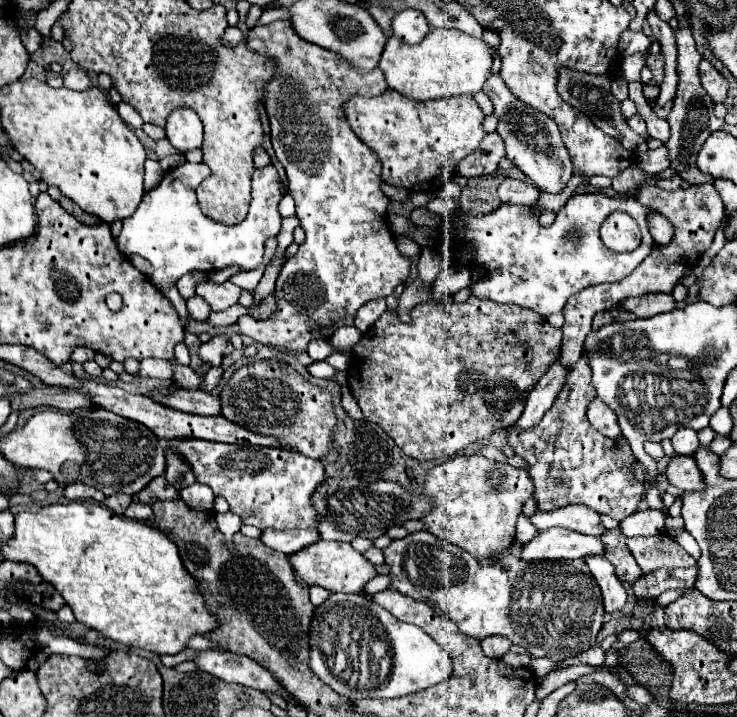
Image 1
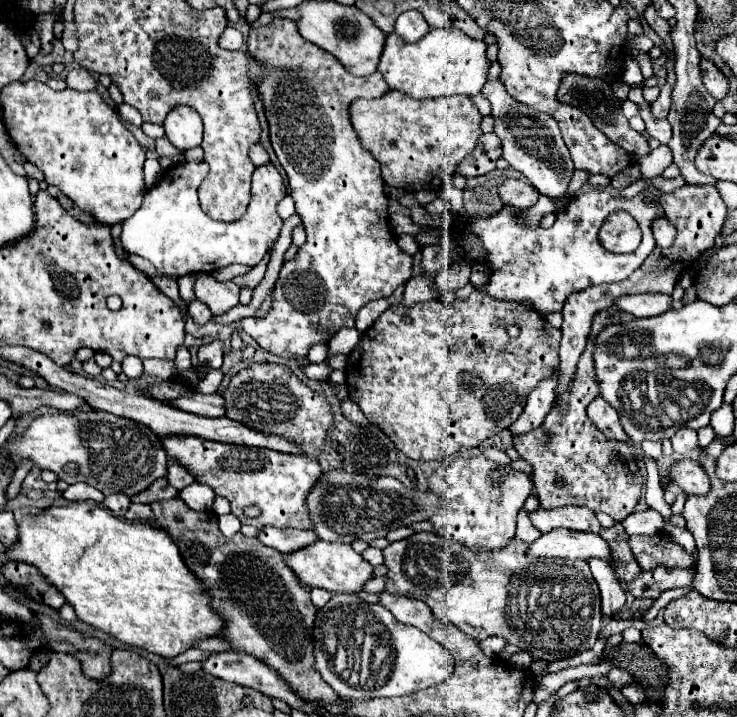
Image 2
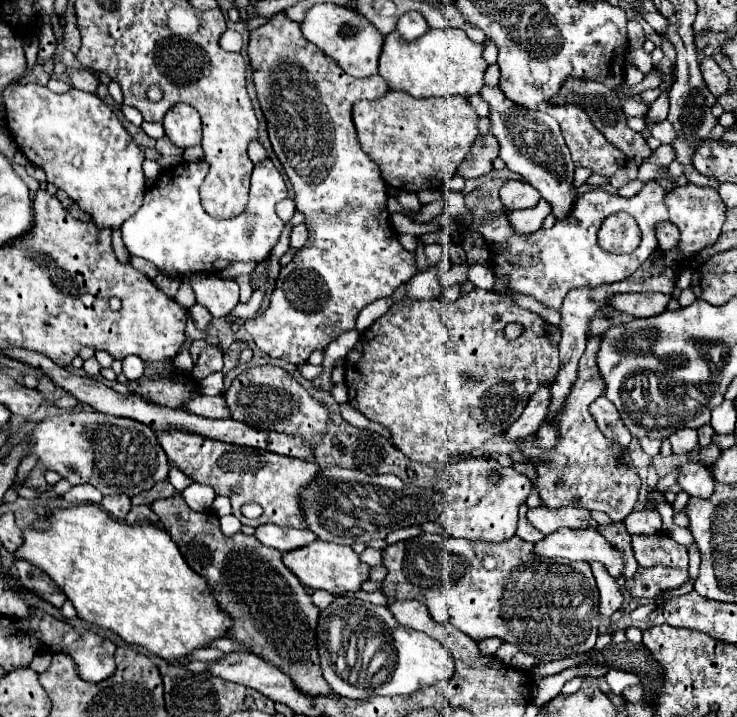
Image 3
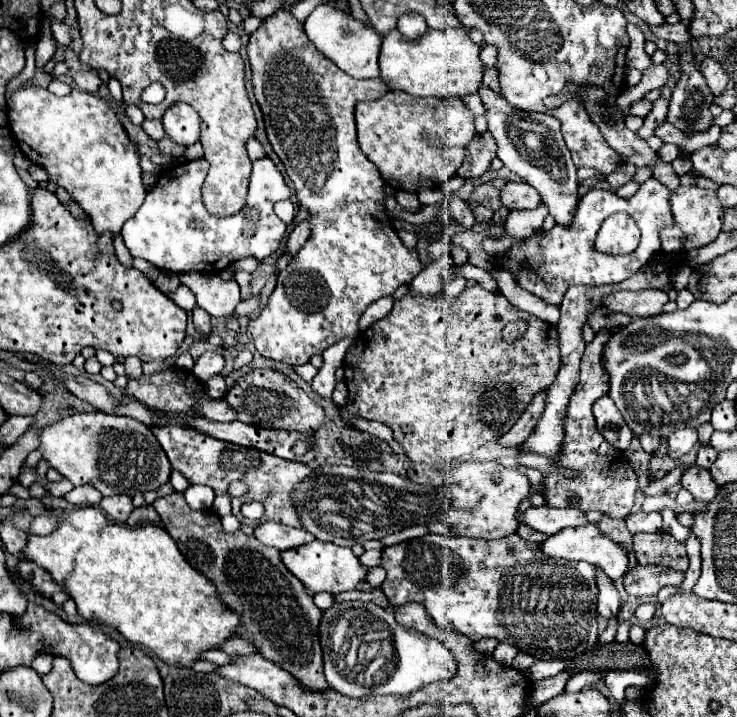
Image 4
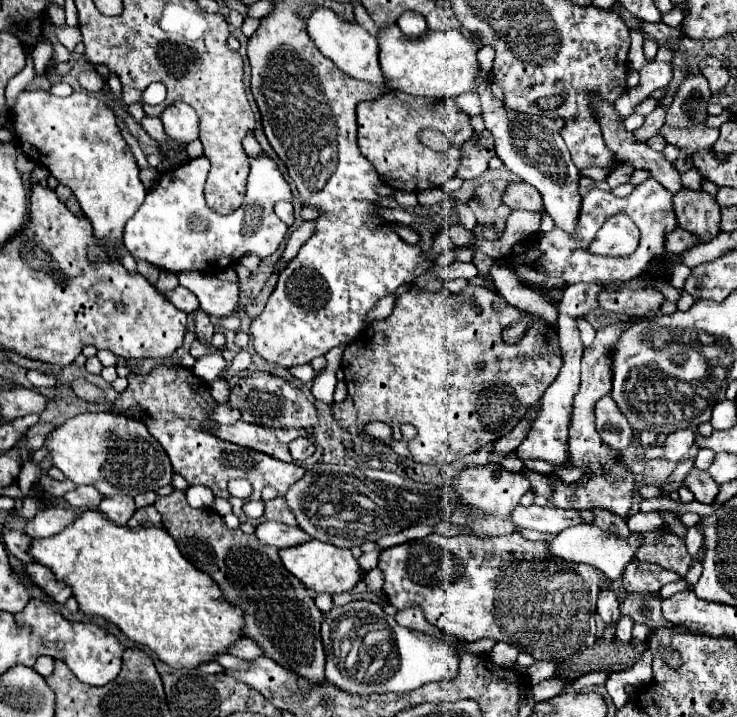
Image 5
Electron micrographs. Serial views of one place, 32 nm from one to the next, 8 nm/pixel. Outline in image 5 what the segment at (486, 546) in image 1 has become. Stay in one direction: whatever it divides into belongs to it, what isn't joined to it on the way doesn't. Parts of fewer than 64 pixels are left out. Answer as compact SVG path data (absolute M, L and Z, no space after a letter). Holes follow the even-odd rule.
M486 464L486 466L470 466L470 468L464 468L464 470L458 470L456 474L456 492L460 494L460 498L474 506L474 508L480 508L488 514L488 518L484 520L476 520L476 522L468 522L466 518L462 518L462 514L454 514L452 520L458 522L458 524L468 524L472 526L472 530L480 536L504 536L504 534L510 534L514 532L514 526L510 522L510 514L512 510L520 504L520 498L530 490L530 482L524 474L516 474L516 472L510 472L502 466L496 466L496 464Z

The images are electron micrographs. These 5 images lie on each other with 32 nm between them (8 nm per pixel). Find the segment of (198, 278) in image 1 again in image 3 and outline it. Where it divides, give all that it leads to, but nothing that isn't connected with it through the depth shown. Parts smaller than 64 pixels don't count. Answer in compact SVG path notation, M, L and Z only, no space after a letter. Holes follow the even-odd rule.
M180 282L180 287L178 288L178 292L176 292L176 296L174 296L174 300L182 306L182 308L190 308L196 300L194 300L194 292L192 292L192 288L190 288L190 284L188 282Z

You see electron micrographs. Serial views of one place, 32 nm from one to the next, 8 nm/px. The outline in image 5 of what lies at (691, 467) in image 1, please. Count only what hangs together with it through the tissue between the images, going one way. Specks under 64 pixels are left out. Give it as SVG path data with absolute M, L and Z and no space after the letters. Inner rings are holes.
M696 468L688 474L688 478L684 482L694 492L694 498L702 504L712 504L720 490L720 486L716 488L716 482L708 476L708 472L700 472Z

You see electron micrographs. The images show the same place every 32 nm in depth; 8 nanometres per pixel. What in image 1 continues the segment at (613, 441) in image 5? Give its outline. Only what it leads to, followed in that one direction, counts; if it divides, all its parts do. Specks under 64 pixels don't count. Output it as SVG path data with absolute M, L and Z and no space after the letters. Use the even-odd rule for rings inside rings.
M594 398L590 402L590 406L588 406L588 420L604 436L608 436L608 438L622 438L616 414L600 398Z

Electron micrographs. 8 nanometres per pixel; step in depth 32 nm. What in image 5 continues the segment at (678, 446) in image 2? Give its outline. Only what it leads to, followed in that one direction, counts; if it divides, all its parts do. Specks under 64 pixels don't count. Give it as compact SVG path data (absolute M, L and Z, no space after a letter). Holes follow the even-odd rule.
M690 428L676 430L676 432L666 436L664 458L668 462L680 462L682 458L686 458L686 454L690 452L692 446L694 446L694 434L692 434L692 430Z

